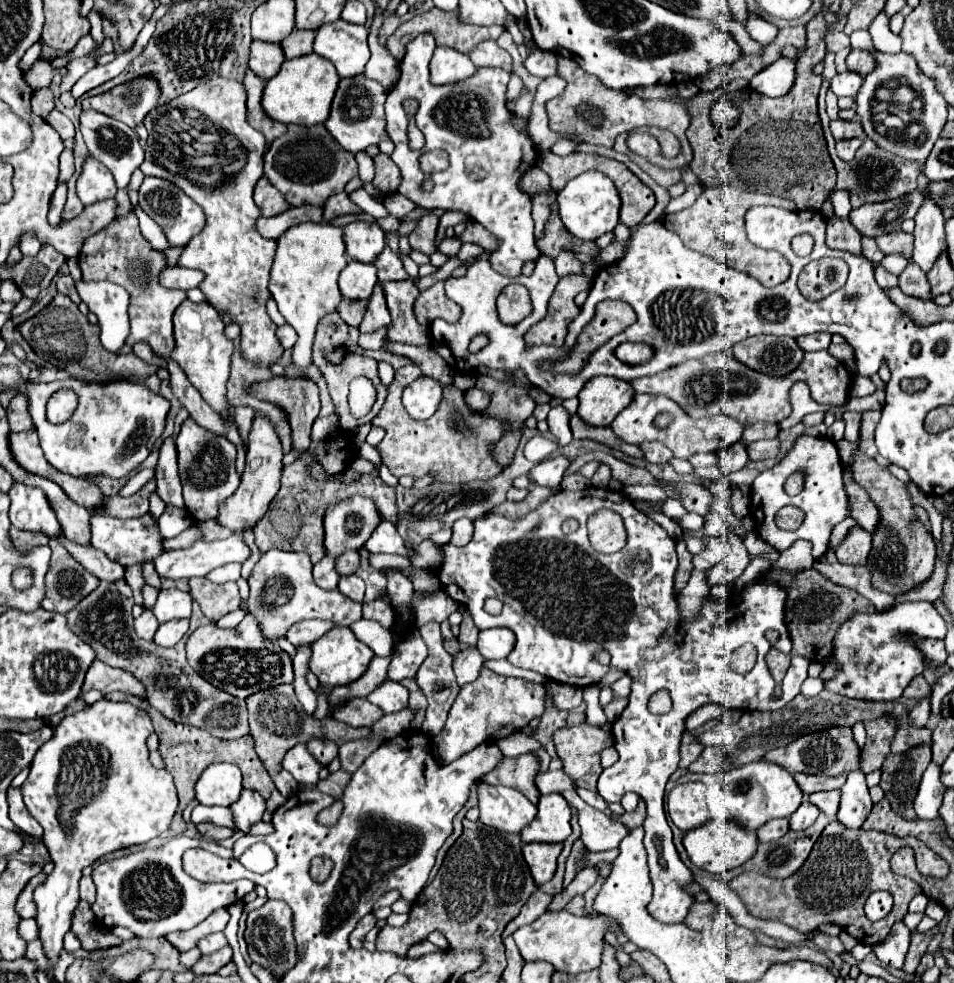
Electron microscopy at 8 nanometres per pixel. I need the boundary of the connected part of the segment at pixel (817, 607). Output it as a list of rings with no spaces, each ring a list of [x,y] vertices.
[[[815,568],[803,570],[799,574],[767,570],[761,574],[761,578],[773,580],[787,588],[789,598],[785,604],[785,622],[789,626],[793,650],[795,650],[795,656],[807,658],[811,662],[823,662],[823,660],[831,658],[833,638],[843,622],[847,622],[855,614],[873,614],[875,612],[875,606],[867,598],[863,598],[855,590],[849,590],[845,586],[831,582],[827,576],[817,572]]]

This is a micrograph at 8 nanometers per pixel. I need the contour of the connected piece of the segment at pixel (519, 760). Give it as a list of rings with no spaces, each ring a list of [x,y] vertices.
[[[521,754],[517,758],[505,758],[495,770],[486,774],[482,781],[492,786],[509,786],[509,788],[517,788],[521,794],[527,796],[527,800],[531,804],[537,804],[539,800],[539,790],[535,786],[535,776],[539,772],[539,766],[535,760],[529,758],[537,758],[535,754]]]

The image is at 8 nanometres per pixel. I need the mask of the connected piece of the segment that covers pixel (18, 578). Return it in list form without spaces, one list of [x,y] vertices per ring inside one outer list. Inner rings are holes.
[[[17,568],[13,572],[13,586],[17,590],[23,590],[23,588],[29,588],[33,584],[33,574],[29,568]]]

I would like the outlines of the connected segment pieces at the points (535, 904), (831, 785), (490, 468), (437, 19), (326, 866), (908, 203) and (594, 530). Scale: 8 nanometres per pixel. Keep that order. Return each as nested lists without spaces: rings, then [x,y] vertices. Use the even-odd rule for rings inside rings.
[[[535,890],[535,892],[531,894],[531,898],[527,900],[527,906],[523,906],[523,910],[519,912],[519,916],[515,916],[515,922],[509,922],[509,924],[507,924],[507,930],[505,930],[503,934],[509,936],[509,934],[513,934],[517,928],[521,928],[521,926],[531,924],[533,920],[537,920],[537,918],[549,908],[551,900],[553,900],[551,894],[545,894],[545,892],[541,892],[541,890]]]
[[[795,774],[795,782],[803,790],[805,796],[821,790],[835,790],[843,786],[843,778],[827,778],[827,776],[809,776],[809,774]]]
[[[411,363],[395,370],[395,380],[389,384],[389,394],[383,410],[371,420],[373,426],[385,430],[385,438],[377,444],[383,464],[393,476],[411,476],[415,480],[431,474],[433,482],[463,484],[473,480],[487,480],[501,472],[491,458],[491,444],[503,434],[505,424],[495,418],[483,418],[467,408],[464,392],[450,384],[443,387],[443,400],[439,410],[429,420],[413,420],[401,404],[404,387],[422,376],[420,368]]]
[[[431,8],[429,12],[419,14],[419,16],[411,18],[409,22],[403,22],[403,24],[395,30],[395,34],[391,34],[391,36],[387,38],[385,48],[387,48],[397,60],[401,60],[403,54],[405,54],[405,44],[407,44],[409,40],[413,40],[413,38],[415,38],[417,34],[421,34],[421,32],[433,32],[439,46],[449,46],[449,48],[455,48],[455,50],[467,54],[475,44],[479,44],[479,42],[483,42],[483,40],[489,40],[489,38],[491,38],[491,40],[497,40],[497,38],[503,34],[503,30],[505,30],[503,26],[487,26],[487,28],[485,28],[485,26],[467,26],[465,22],[459,22],[459,10],[443,12],[443,10],[439,10],[439,8]]]
[[[315,858],[311,862],[310,871],[311,877],[315,882],[324,882],[333,869],[333,862],[327,858]]]
[[[913,190],[909,196],[899,200],[887,200],[877,204],[863,204],[861,208],[851,210],[849,220],[863,236],[881,236],[887,232],[899,230],[901,222],[913,218],[921,206],[921,192]]]
[[[601,509],[589,518],[589,540],[599,552],[619,552],[626,544],[622,518],[609,509]],[[620,525],[620,528],[618,528]]]

